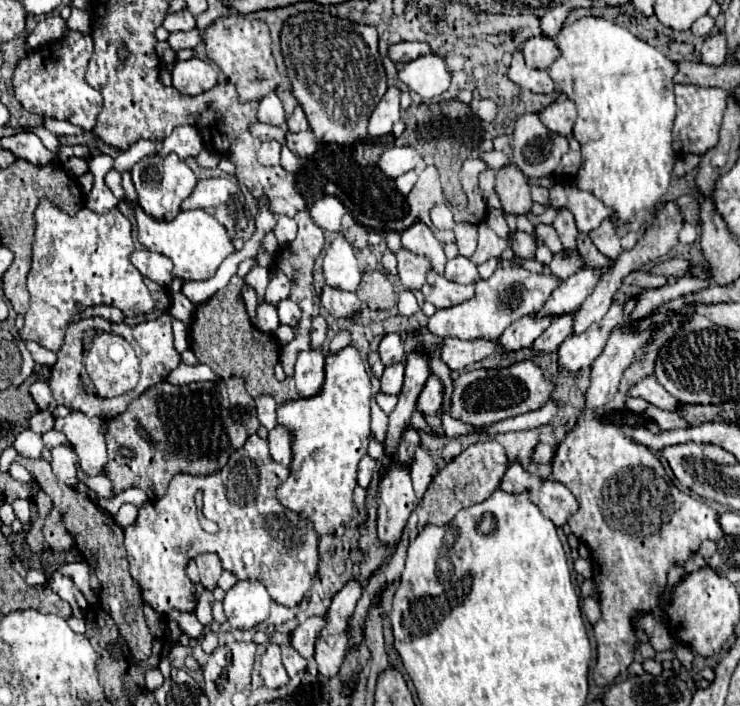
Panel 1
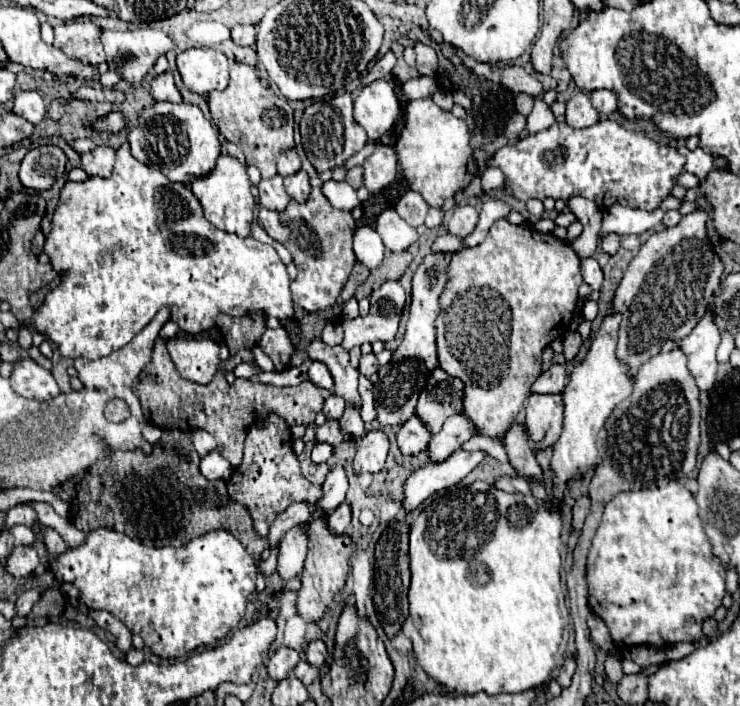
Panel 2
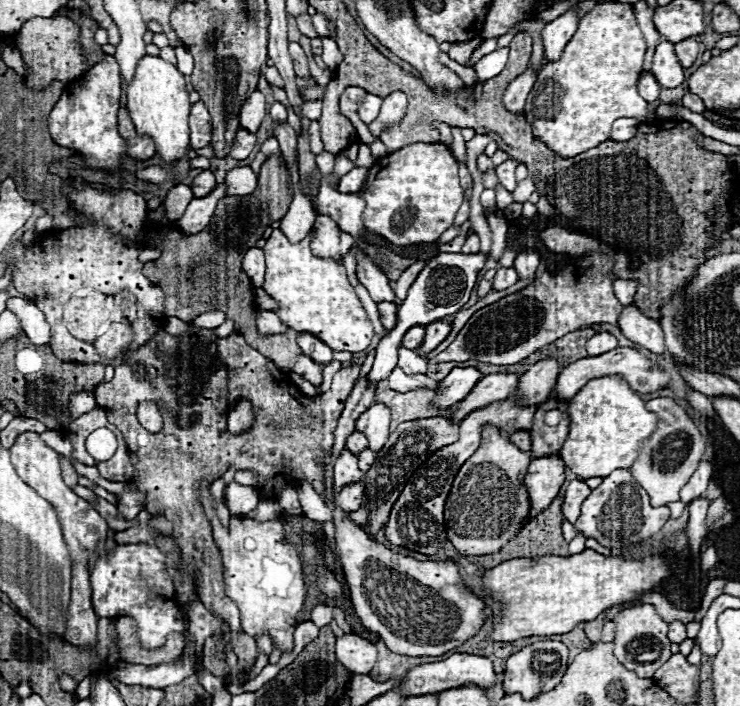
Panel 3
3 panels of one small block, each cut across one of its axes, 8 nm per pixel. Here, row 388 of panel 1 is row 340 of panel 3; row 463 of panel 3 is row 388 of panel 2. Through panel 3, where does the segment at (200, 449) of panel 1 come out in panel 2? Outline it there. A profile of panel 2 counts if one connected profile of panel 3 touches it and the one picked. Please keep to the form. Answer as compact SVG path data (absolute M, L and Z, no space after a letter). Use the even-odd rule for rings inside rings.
M162 336L156 338L154 350L152 350L152 362L138 376L134 384L134 392L142 404L142 412L158 428L178 428L188 432L194 428L202 428L202 420L206 420L204 428L214 436L216 450L234 468L242 462L246 430L250 428L250 420L254 420L254 412L260 412L260 414L276 412L290 426L296 426L296 424L308 426L322 410L324 398L330 396L328 390L314 386L310 380L304 380L302 384L292 387L276 387L270 384L248 382L248 380L236 380L234 386L230 386L222 372L216 372L212 382L204 386L184 380L174 368L166 350L166 340Z

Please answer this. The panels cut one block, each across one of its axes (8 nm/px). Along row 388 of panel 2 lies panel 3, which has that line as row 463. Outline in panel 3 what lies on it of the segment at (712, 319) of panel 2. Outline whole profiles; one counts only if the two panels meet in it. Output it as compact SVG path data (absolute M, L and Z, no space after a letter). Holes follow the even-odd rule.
M700 462L698 470L692 474L692 478L688 480L688 484L682 488L680 500L686 502L686 504L690 504L694 498L698 498L708 488L710 478L712 478L712 464L710 462Z

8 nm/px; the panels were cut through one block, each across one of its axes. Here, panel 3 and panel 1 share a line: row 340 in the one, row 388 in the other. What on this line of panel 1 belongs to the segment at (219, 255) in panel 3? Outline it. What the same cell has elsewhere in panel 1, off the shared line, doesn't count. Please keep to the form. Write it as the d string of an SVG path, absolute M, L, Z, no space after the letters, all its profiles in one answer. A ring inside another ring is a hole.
M232 276L228 286L218 290L208 302L200 304L194 314L192 330L190 330L190 348L196 354L198 362L210 366L220 378L226 376L242 376L246 380L246 390L252 398L262 394L274 396L278 404L299 398L293 377L286 378L283 382L276 380L274 366L278 364L280 346L274 336L260 332L246 314L246 308L240 298L242 290L240 276Z

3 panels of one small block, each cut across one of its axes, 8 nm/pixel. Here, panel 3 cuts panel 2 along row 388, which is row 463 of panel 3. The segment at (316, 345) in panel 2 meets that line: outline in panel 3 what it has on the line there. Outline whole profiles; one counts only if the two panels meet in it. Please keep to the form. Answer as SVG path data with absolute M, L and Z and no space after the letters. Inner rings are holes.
M344 450L340 458L334 460L334 486L336 490L342 490L348 484L356 484L360 482L364 476L364 472L358 468L358 458Z

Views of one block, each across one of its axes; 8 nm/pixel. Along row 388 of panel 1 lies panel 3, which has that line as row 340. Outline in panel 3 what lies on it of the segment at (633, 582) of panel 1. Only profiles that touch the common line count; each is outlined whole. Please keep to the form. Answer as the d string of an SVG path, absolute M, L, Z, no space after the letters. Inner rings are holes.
M600 332L596 336L592 336L588 342L586 342L586 350L590 356L600 356L602 352L610 352L618 346L618 340L608 334L608 332Z

